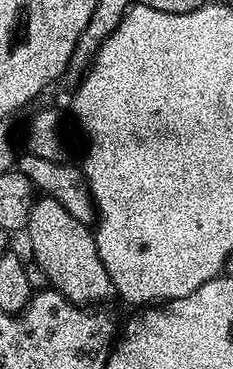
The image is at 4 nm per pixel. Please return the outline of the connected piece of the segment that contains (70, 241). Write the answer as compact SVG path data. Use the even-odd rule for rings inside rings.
M40 195L33 200L26 236L32 248L31 260L46 271L49 286L68 301L81 307L96 307L113 296L110 275L106 275L106 267L102 267L102 259L98 259L95 232L74 219L56 199Z

